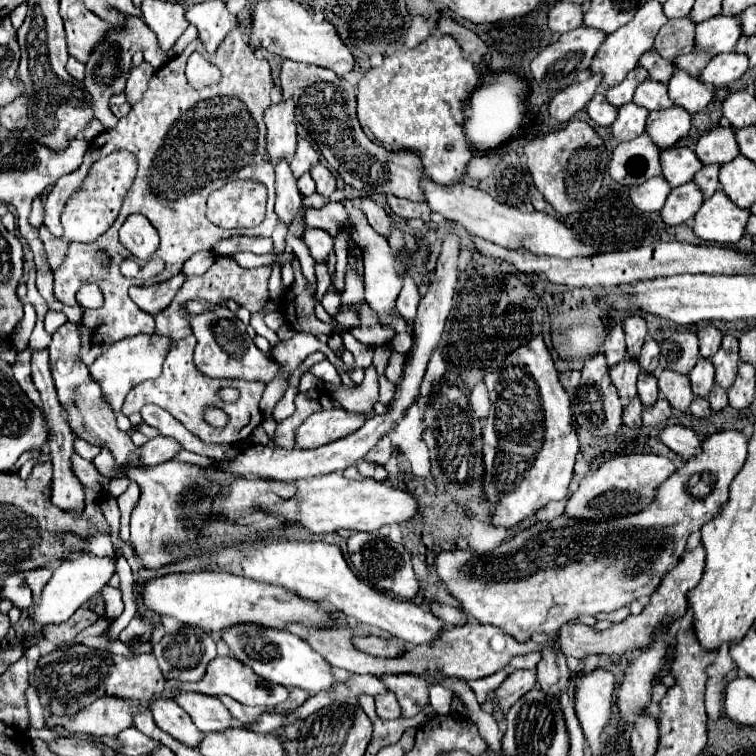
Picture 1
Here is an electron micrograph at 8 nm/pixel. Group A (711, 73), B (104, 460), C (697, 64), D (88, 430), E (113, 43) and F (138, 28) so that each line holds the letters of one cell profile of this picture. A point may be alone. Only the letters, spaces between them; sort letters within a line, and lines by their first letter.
A
B
C
D
E F

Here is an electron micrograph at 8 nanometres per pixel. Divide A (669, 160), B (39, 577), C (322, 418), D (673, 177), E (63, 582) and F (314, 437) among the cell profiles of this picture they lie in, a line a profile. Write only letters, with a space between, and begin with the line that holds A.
A D
B
C F
E

